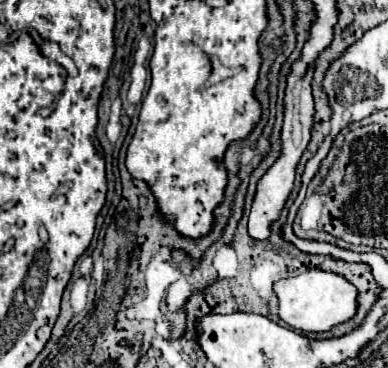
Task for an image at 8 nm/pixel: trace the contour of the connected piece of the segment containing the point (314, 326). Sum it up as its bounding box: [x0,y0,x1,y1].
[275,270,357,332]

